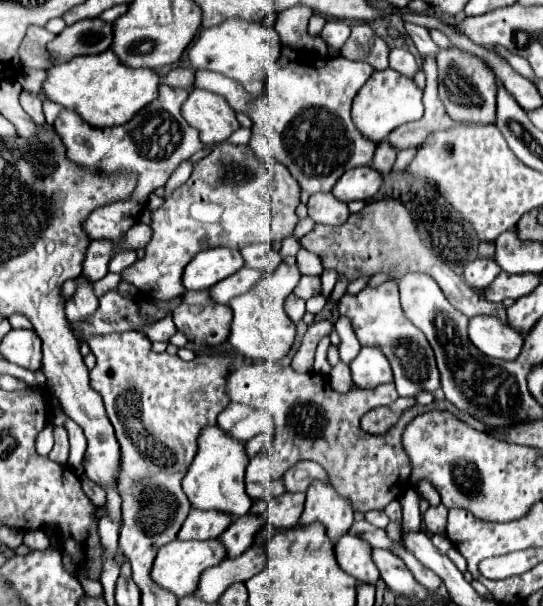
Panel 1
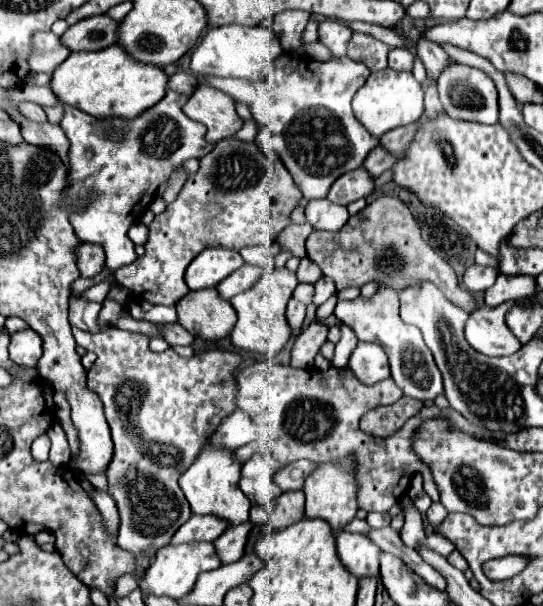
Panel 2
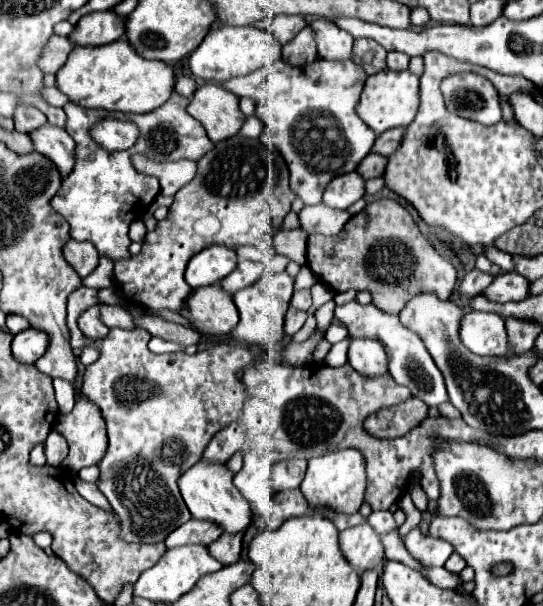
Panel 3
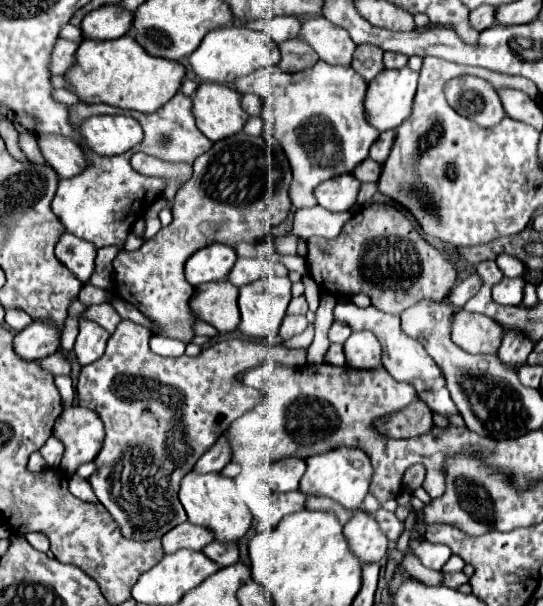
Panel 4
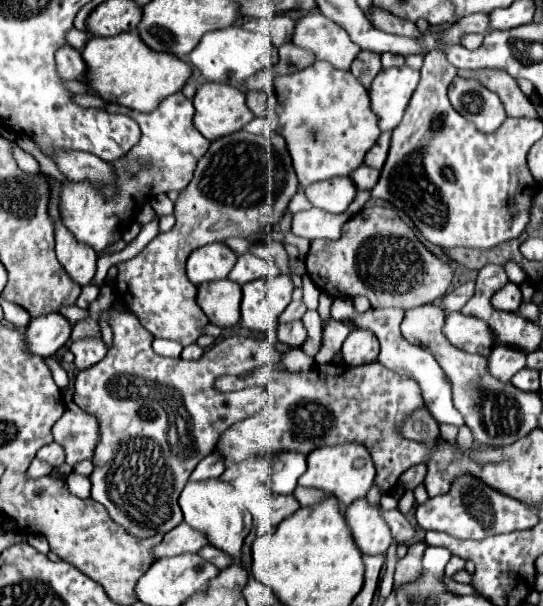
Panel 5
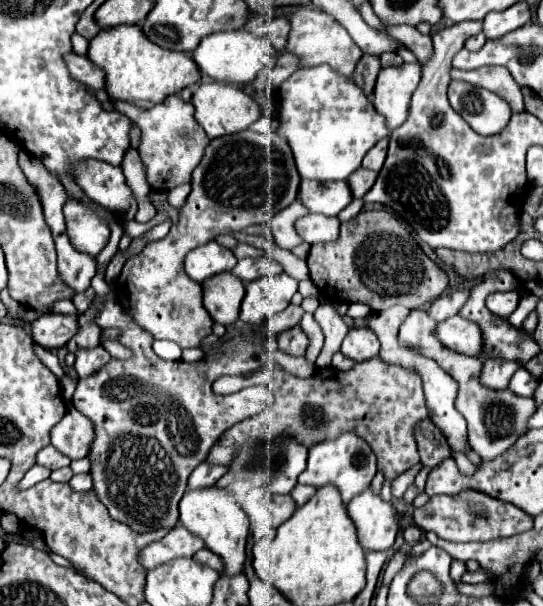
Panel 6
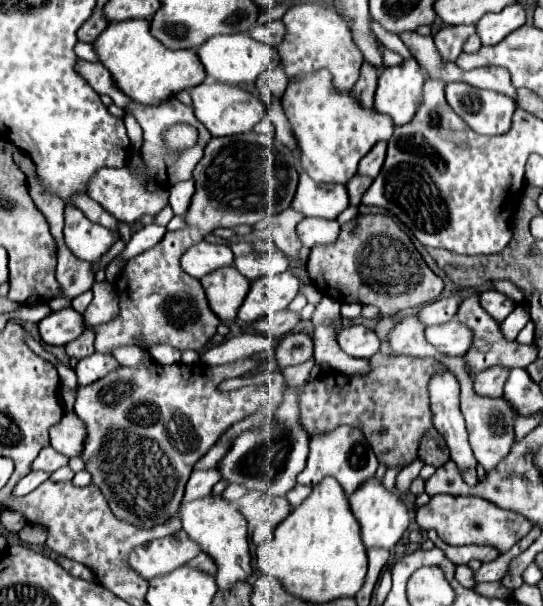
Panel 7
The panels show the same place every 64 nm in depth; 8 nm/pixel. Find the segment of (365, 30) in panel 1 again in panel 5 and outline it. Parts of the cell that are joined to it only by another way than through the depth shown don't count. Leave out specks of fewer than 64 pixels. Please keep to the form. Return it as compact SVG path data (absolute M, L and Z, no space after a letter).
M360 50L360 54L356 56L356 60L352 62L352 74L366 86L370 88L372 80L376 78L376 74L382 70L380 64L380 54L376 52L368 52L368 50Z

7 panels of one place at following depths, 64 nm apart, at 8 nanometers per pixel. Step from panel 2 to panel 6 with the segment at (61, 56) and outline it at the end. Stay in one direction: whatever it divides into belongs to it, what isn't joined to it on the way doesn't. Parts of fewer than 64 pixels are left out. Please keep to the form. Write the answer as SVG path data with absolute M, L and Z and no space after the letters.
M68 52L68 54L64 54L64 62L74 80L78 80L90 88L96 88L96 90L104 88L104 72L100 68L96 68L86 56Z

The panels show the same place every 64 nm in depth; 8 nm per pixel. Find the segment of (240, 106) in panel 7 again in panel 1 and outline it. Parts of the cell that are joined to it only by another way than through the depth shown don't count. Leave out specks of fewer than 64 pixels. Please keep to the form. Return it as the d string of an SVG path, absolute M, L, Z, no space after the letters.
M192 90L182 106L182 116L200 132L204 144L220 144L240 128L236 114L226 100L208 90Z

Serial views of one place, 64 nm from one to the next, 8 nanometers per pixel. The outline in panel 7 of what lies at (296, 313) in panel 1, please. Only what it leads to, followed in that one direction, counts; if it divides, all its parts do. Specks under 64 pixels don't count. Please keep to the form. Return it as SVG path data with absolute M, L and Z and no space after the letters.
M290 332L284 336L276 348L276 360L280 368L292 366L292 364L302 364L306 362L314 352L314 342L312 336L304 332Z

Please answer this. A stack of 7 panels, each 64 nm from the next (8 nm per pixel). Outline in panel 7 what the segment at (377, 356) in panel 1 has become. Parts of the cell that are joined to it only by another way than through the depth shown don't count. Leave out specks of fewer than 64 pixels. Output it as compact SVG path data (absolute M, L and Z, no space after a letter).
M362 324L346 326L342 330L342 334L338 336L338 344L348 356L364 358L364 360L372 358L380 350L380 340L374 334L374 330L362 326Z

